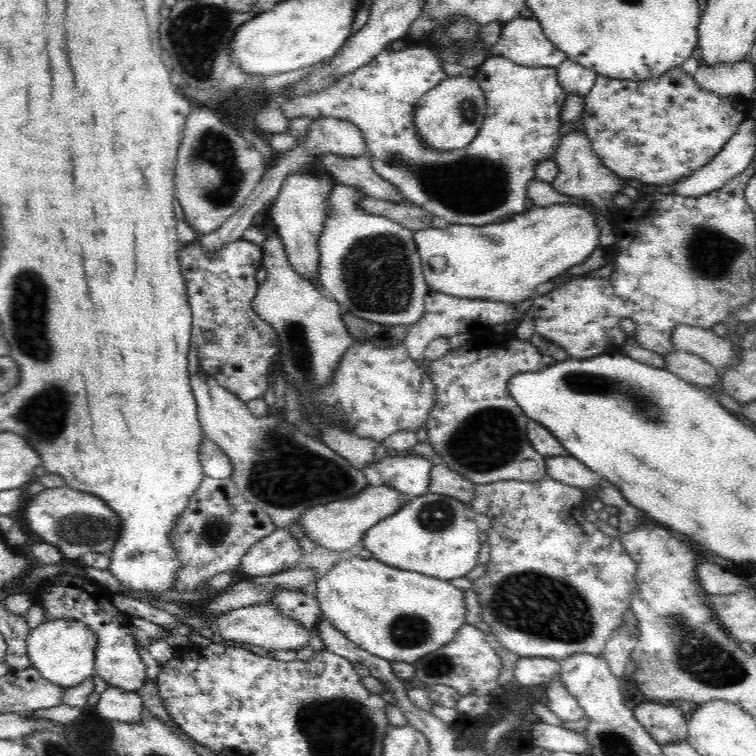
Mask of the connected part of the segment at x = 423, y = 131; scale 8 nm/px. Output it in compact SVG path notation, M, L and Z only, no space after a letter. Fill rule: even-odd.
M473 74L446 77L416 101L414 124L424 145L436 151L461 149L472 142L483 123L487 101Z

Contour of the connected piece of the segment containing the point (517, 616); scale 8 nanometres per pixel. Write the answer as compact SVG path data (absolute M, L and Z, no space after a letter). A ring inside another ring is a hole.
M544 477L542 480L523 482L518 480L499 481L493 484L476 484L476 492L470 502L471 509L477 513L484 513L491 518L491 528L487 531L487 543L490 545L490 559L486 564L484 574L473 581L473 590L477 594L481 607L482 622L491 627L497 640L508 650L515 652L521 657L546 656L549 659L565 659L566 656L585 652L591 655L601 656L605 649L608 638L611 634L626 621L630 621L629 602L630 595L635 589L636 563L624 550L621 543L621 536L611 537L602 534L598 527L586 520L584 513L586 504L582 489L568 486L552 478Z

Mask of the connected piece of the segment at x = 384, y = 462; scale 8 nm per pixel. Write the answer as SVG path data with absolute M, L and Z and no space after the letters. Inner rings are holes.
M413 452L386 456L374 464L384 485L414 497L428 492L432 466L428 458Z

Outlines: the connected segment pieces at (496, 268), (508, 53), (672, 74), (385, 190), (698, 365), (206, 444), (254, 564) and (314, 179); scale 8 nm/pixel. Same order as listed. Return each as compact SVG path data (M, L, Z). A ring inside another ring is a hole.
M552 204L529 206L524 213L514 215L502 224L486 224L480 228L438 224L434 228L416 230L414 243L430 291L442 290L444 294L460 298L500 300L513 304L528 300L536 286L587 260L596 248L600 248L600 234L601 229L591 208ZM436 256L446 260L446 268L442 272L434 272L430 266L430 260Z
M529 14L507 22L495 44L495 53L525 67L557 67L567 56L543 33Z
M676 67L671 71L665 72L663 75L644 80L622 80L611 79L602 75L598 75L594 81L593 87L585 96L584 108L582 114L578 117L580 122L583 122L585 133L591 140L592 148L595 150L600 160L610 170L614 171L619 177L625 180L634 179L640 180L640 182L646 182L648 184L656 184L658 186L670 185L678 182L686 176L690 176L692 172L696 172L698 168L702 168L704 164L708 164L709 160L712 160L716 154L718 154L721 148L732 138L732 135L738 130L740 124L746 120L748 113L748 99L737 97L723 97L716 95L710 91L706 91L698 87L698 83L694 81L694 77L681 69Z
M322 154L318 156L337 183L358 188L364 196L388 202L403 202L400 191L374 172L366 155L359 157Z
M676 349L667 355L663 355L666 360L666 369L682 380L698 386L712 386L718 376L716 368L702 360L696 354Z
M202 437L198 456L205 476L214 480L232 478L234 474L232 463L219 444L212 442L208 437Z
M276 528L248 549L237 569L250 578L268 576L291 569L302 555L300 541L288 529Z
M292 172L285 176L279 196L272 202L272 208L270 208L270 218L276 226L276 233L280 235L280 241L284 245L292 269L300 277L313 282L318 289L321 289L318 280L318 245L325 220L328 218L324 206L324 199L327 196L322 193L322 188L323 184L318 176L312 176L310 172L308 174Z

